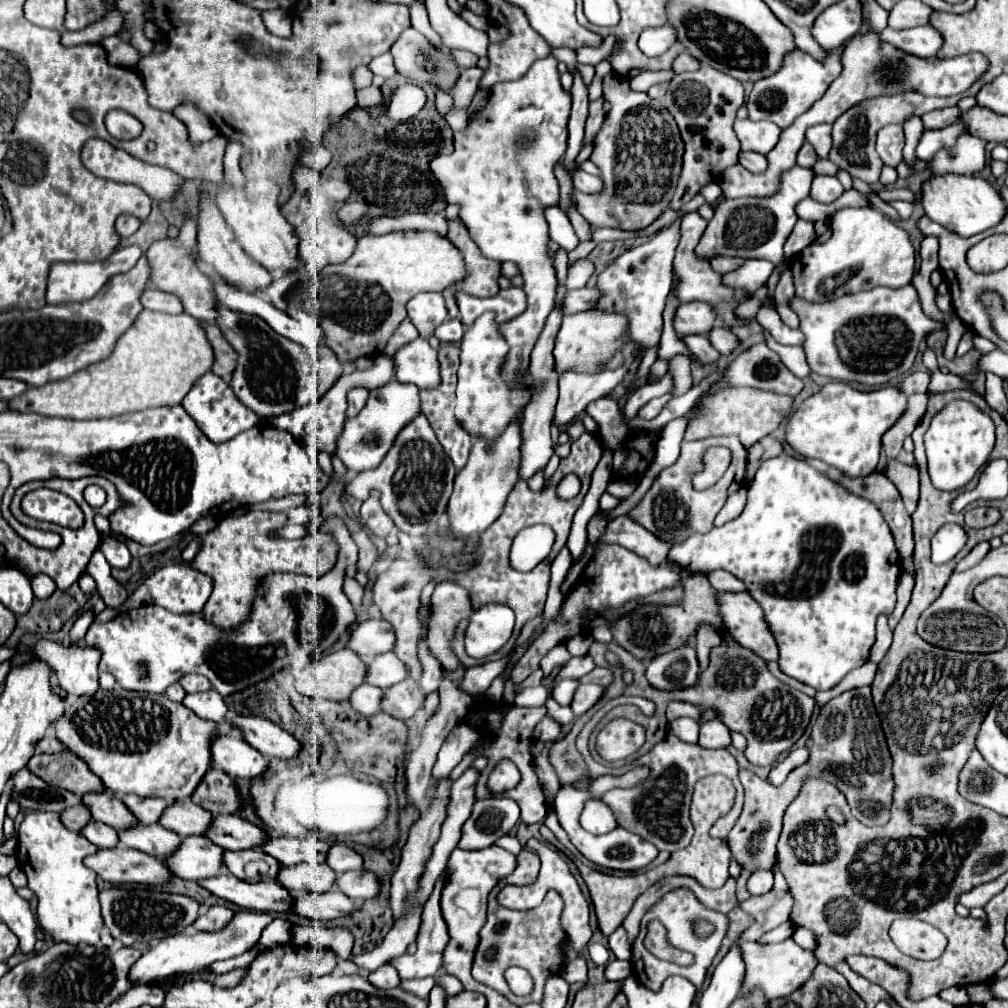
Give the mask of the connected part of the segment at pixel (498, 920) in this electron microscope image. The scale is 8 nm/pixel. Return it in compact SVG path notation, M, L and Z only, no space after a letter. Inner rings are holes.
M522 848L522 852L518 854L518 868L504 880L500 880L500 884L496 884L496 888L492 890L490 894L490 902L488 902L488 920L480 932L480 944L478 944L478 950L476 950L476 956L474 956L474 966L472 966L472 976L474 980L494 988L496 992L500 992L502 996L506 996L512 1004L516 1006L522 1006L522 1004L528 1004L528 1002L542 1002L542 996L544 996L544 984L550 976L556 976L556 974L562 974L564 970L564 944L566 944L566 932L562 928L562 922L560 922L560 914L564 910L564 900L562 896L556 892L556 890L550 890L544 898L544 902L532 910L510 910L510 908L504 908L498 904L496 896L498 892L506 886L506 884L516 884L516 886L526 886L526 884L532 884L536 878L538 878L538 872L540 872L540 858L536 852L528 850L528 848ZM494 948L496 950L496 956L492 958L482 958L486 956L486 950ZM510 966L520 966L520 968L526 968L532 978L534 978L534 992L526 998L520 998L520 996L514 996L504 980L504 970L510 968Z

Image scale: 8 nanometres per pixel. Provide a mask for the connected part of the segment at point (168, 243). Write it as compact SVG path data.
M186 222L180 230L180 236L176 238L164 238L164 240L152 242L152 246L146 252L150 260L150 268L152 268L152 284L164 292L172 292L180 296L186 314L194 316L196 320L214 322L216 318L214 286L210 278L200 272L194 254L196 254L196 224L194 222Z

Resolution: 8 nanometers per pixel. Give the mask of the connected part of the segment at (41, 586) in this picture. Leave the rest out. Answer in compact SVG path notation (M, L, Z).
M36 574L34 578L32 578L32 590L34 590L34 596L36 594L42 594L42 596L52 596L52 592L56 590L56 586L54 586L54 582L52 582L52 578L50 576L46 576L46 574Z

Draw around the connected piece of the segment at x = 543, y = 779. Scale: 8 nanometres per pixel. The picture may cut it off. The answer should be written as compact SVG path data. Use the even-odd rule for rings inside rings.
M546 742L546 748L534 760L534 768L536 768L536 774L540 776L540 784L544 788L544 794L546 794L546 800L548 802L552 802L554 800L554 794L560 790L560 782L556 780L556 772L548 764L548 750L550 750L550 746L552 744Z

